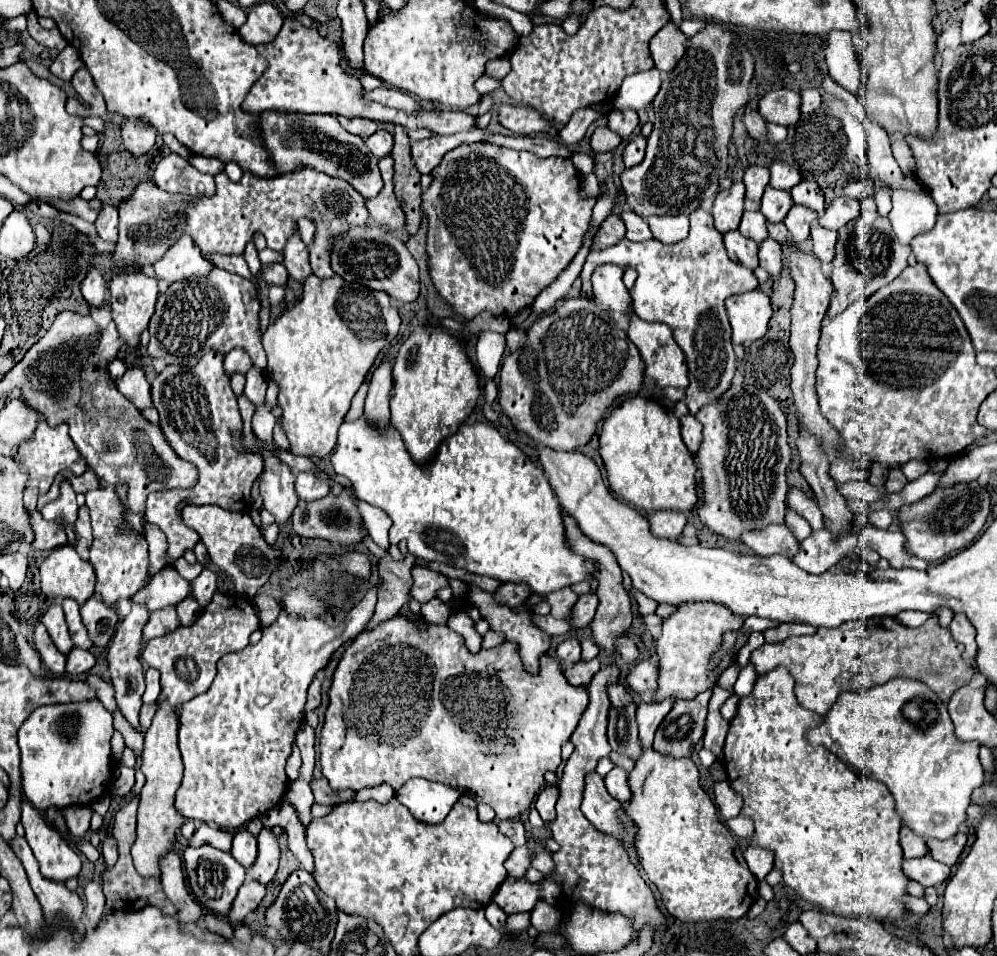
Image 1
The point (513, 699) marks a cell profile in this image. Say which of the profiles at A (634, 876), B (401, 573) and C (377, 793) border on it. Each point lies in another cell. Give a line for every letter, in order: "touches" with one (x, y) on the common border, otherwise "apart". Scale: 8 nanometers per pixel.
A: touches (582, 714)
B: touches (381, 623)
C: touches (377, 785)

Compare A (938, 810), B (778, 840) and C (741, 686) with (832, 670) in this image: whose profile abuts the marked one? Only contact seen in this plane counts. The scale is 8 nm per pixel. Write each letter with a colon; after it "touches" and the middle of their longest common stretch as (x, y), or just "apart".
A: touches (885, 683)
B: touches (793, 689)
C: touches (753, 668)

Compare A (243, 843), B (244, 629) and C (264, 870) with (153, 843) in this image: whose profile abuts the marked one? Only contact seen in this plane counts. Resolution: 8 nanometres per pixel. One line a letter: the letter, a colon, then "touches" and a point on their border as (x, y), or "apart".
A: apart
B: touches (168, 702)
C: apart

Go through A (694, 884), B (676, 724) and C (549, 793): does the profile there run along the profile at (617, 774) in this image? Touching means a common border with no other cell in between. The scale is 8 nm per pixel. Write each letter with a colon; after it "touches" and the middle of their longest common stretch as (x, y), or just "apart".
A: touches (628, 786)
B: apart
C: apart

